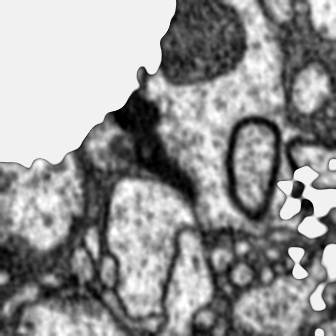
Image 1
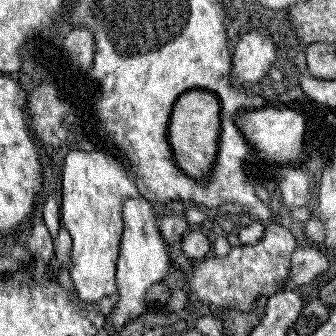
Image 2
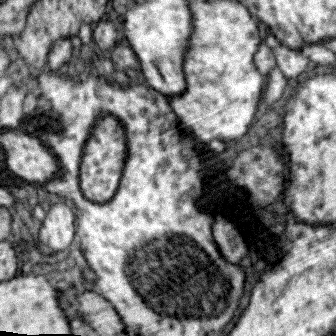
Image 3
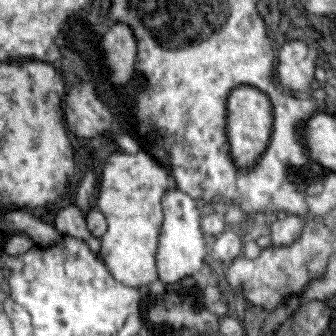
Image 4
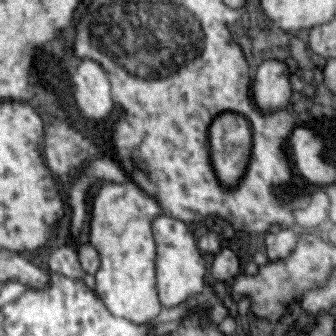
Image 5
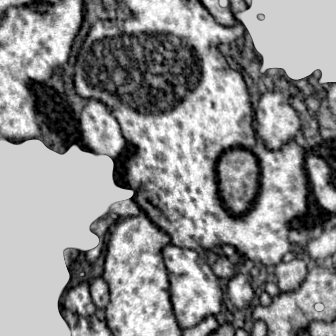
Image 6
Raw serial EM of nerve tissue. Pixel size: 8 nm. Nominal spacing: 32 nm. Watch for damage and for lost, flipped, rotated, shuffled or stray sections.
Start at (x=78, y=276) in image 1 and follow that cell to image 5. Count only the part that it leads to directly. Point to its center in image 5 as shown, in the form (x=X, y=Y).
(x=65, y=261)

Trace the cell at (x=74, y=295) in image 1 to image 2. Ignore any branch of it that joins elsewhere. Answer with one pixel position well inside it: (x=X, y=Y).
(x=38, y=328)

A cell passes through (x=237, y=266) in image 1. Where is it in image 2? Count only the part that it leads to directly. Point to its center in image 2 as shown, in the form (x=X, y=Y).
(x=196, y=246)

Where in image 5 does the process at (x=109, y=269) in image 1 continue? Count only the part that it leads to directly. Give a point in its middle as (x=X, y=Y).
(x=89, y=260)

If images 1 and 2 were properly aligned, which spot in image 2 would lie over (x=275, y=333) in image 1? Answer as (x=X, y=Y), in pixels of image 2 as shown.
(x=233, y=305)

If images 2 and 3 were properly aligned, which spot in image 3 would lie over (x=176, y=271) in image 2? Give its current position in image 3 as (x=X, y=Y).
(x=119, y=11)

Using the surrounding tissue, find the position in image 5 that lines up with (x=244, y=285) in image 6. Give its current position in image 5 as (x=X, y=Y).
(x=229, y=257)

